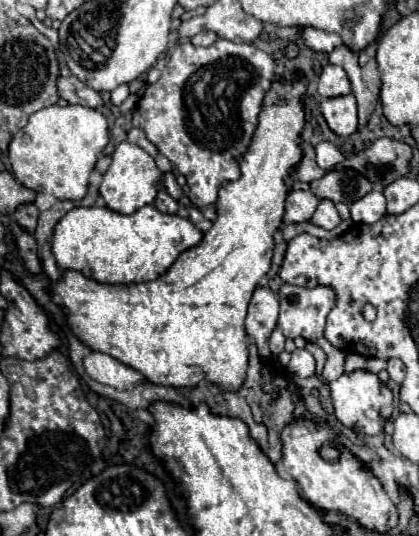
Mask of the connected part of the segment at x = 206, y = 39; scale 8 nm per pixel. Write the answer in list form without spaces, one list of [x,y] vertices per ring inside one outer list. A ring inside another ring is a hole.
[[[202,31],[202,33],[194,35],[194,37],[190,39],[190,43],[192,43],[192,45],[204,45],[204,47],[208,47],[208,45],[212,45],[216,39],[218,39],[216,33],[212,33],[212,31]]]

